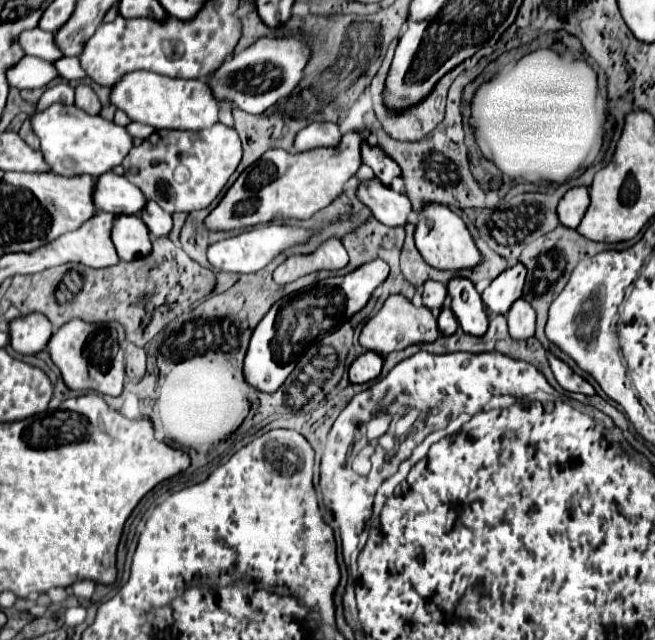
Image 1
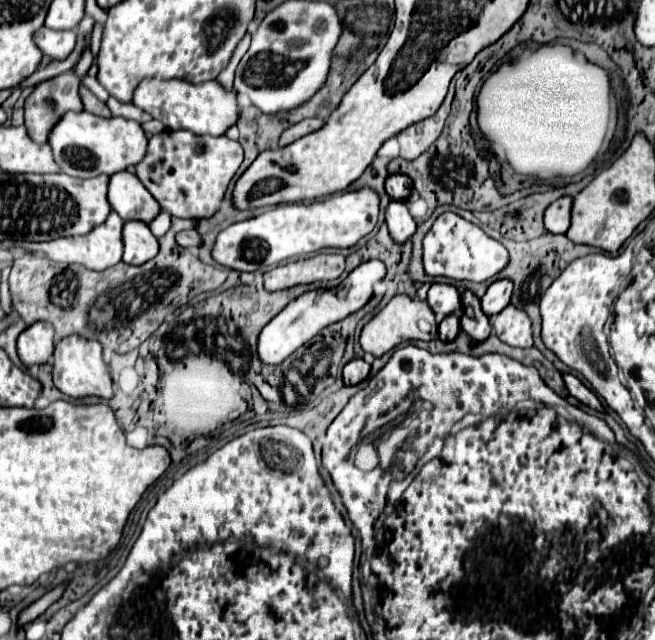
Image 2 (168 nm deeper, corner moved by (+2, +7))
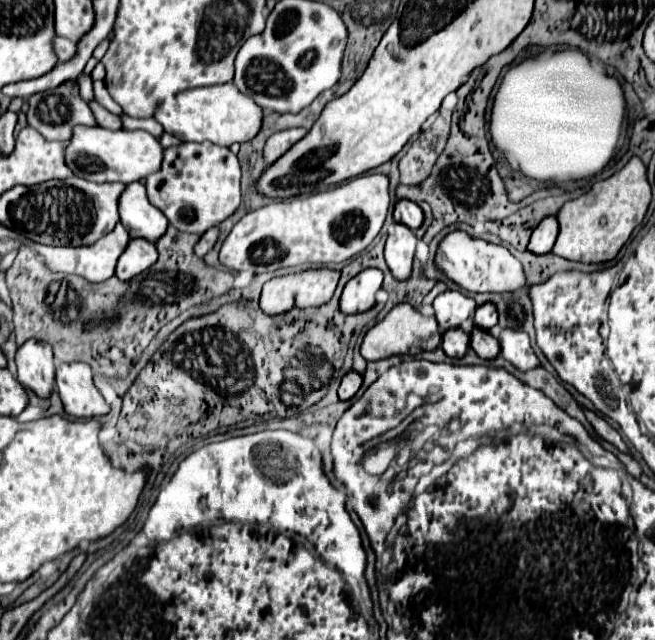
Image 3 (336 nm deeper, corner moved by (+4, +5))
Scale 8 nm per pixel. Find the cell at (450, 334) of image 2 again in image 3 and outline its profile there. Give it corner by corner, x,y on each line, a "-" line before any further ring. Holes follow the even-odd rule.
459,327
451,329
451,331
445,331
441,347
449,357
463,357
469,349
469,335

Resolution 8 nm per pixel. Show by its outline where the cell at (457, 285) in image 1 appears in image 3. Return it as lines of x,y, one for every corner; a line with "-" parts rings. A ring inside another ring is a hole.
473,325
473,331
471,331
471,349
481,359
493,359
493,357
499,355
499,339
489,335
489,331

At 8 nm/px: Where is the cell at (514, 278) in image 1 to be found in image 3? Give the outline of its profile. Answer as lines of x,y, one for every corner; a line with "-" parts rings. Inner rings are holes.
483,303
481,307
477,307
473,321
475,321
475,325
479,325
483,329
491,329
493,325
497,325
497,319
499,319
497,307
493,303

